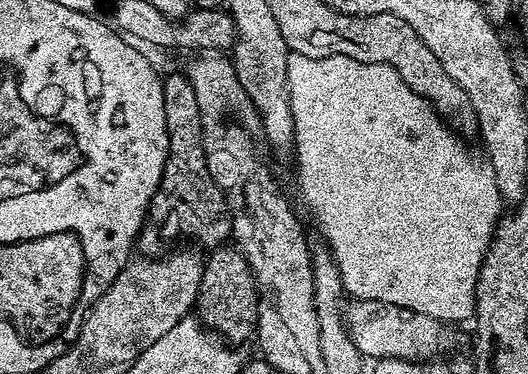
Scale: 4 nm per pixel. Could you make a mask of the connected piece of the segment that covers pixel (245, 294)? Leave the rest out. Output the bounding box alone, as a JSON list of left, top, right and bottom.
[195,245,260,345]

